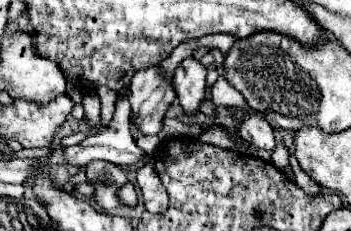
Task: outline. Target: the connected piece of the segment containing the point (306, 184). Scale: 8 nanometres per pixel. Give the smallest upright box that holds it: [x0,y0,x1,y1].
[289,153,321,196]

